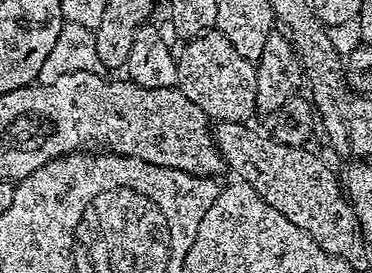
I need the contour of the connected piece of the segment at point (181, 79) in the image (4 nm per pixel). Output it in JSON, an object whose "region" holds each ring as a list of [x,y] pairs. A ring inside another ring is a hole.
{"region":[[[218,32],[203,34],[183,43],[184,51],[176,58],[176,86],[209,119],[216,122],[247,123],[251,114],[257,113],[255,104],[256,67],[238,52]]]}

